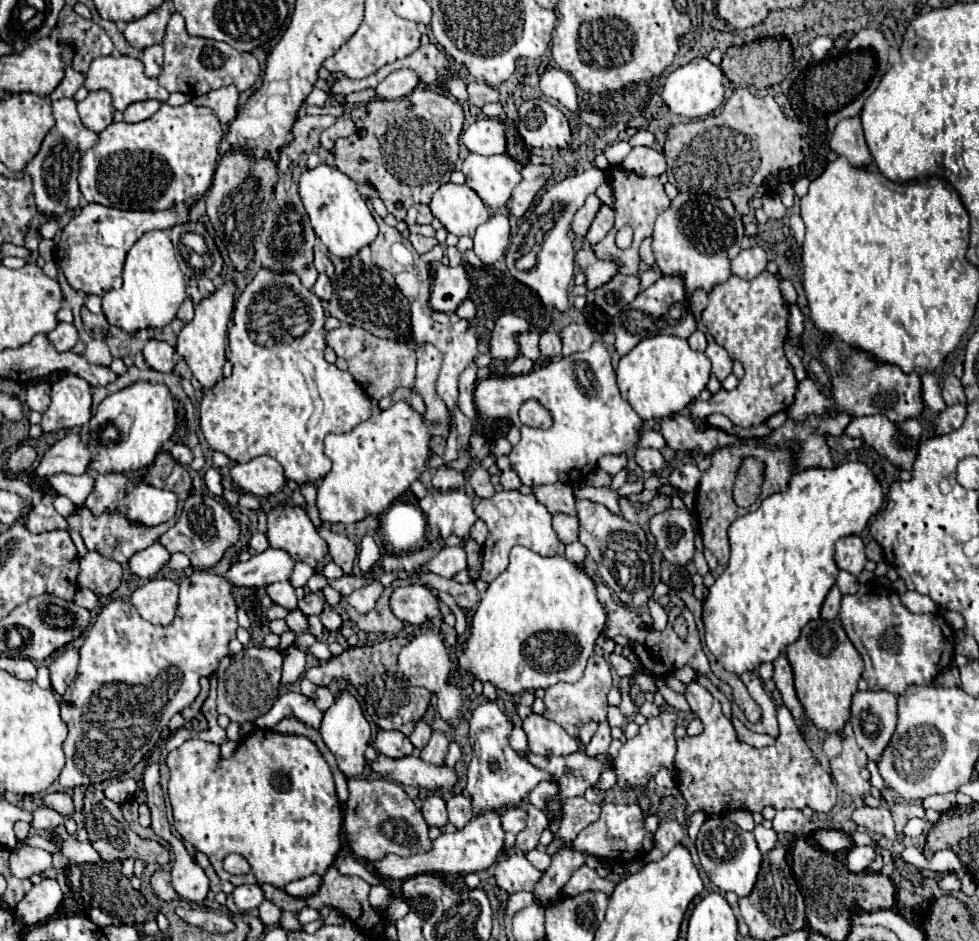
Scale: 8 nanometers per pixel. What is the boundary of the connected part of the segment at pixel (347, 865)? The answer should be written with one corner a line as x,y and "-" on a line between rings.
338,856
338,858
334,860
334,868
336,868
340,874
344,874
344,876
360,876
360,878
364,878
364,880
370,882
370,884
380,884
380,878
372,876
372,874
366,870
366,866
364,866
362,862
358,862
354,856

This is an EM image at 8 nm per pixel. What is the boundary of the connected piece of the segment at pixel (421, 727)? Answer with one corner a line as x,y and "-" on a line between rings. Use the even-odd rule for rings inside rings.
420,720
420,722
416,724
416,728
414,728
414,732
410,734
410,740
412,740
412,744
416,746
416,750
422,750
422,748
428,744
430,736
432,736
430,724
424,722
424,720

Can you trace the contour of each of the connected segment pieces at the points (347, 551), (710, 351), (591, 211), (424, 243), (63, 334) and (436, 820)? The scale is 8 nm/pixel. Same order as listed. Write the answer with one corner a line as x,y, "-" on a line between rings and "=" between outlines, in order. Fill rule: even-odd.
326,526
320,528
320,536
326,540
328,548
330,548
330,554
332,554
332,560
344,570
344,574
350,574
352,572
352,562
356,558
356,546
352,540
348,538
340,538
338,534
330,532
=
710,340
708,342
708,348
704,350
704,354
710,358
710,362
712,362
712,374
716,374
718,380
724,380
732,372
732,358
716,342
=
590,194
584,202
584,206
574,214
574,220
572,220
572,232
576,236
586,236
598,208
602,206
602,200
596,196
596,194
=
412,236
410,238
412,240
412,244
414,244
414,248
418,250
418,254
424,254
424,252
428,252
432,246
436,246
438,242
436,242
436,238
424,238
424,236
=
60,322
60,324
58,324
54,330
50,330
46,336
48,336
50,344
52,344
58,352
70,350
70,348
76,344
76,340
78,340
78,332
76,332
74,324
64,324
64,322
=
430,794
424,800
422,806
422,814
424,820
428,822
428,826
436,826
436,828
444,828
448,824
448,814
446,814
446,802
440,794

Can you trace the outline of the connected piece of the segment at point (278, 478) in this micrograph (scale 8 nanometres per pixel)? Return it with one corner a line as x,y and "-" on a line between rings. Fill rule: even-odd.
258,456
246,464
234,464
230,474
240,490
258,498
278,494
286,484
284,468
270,456

